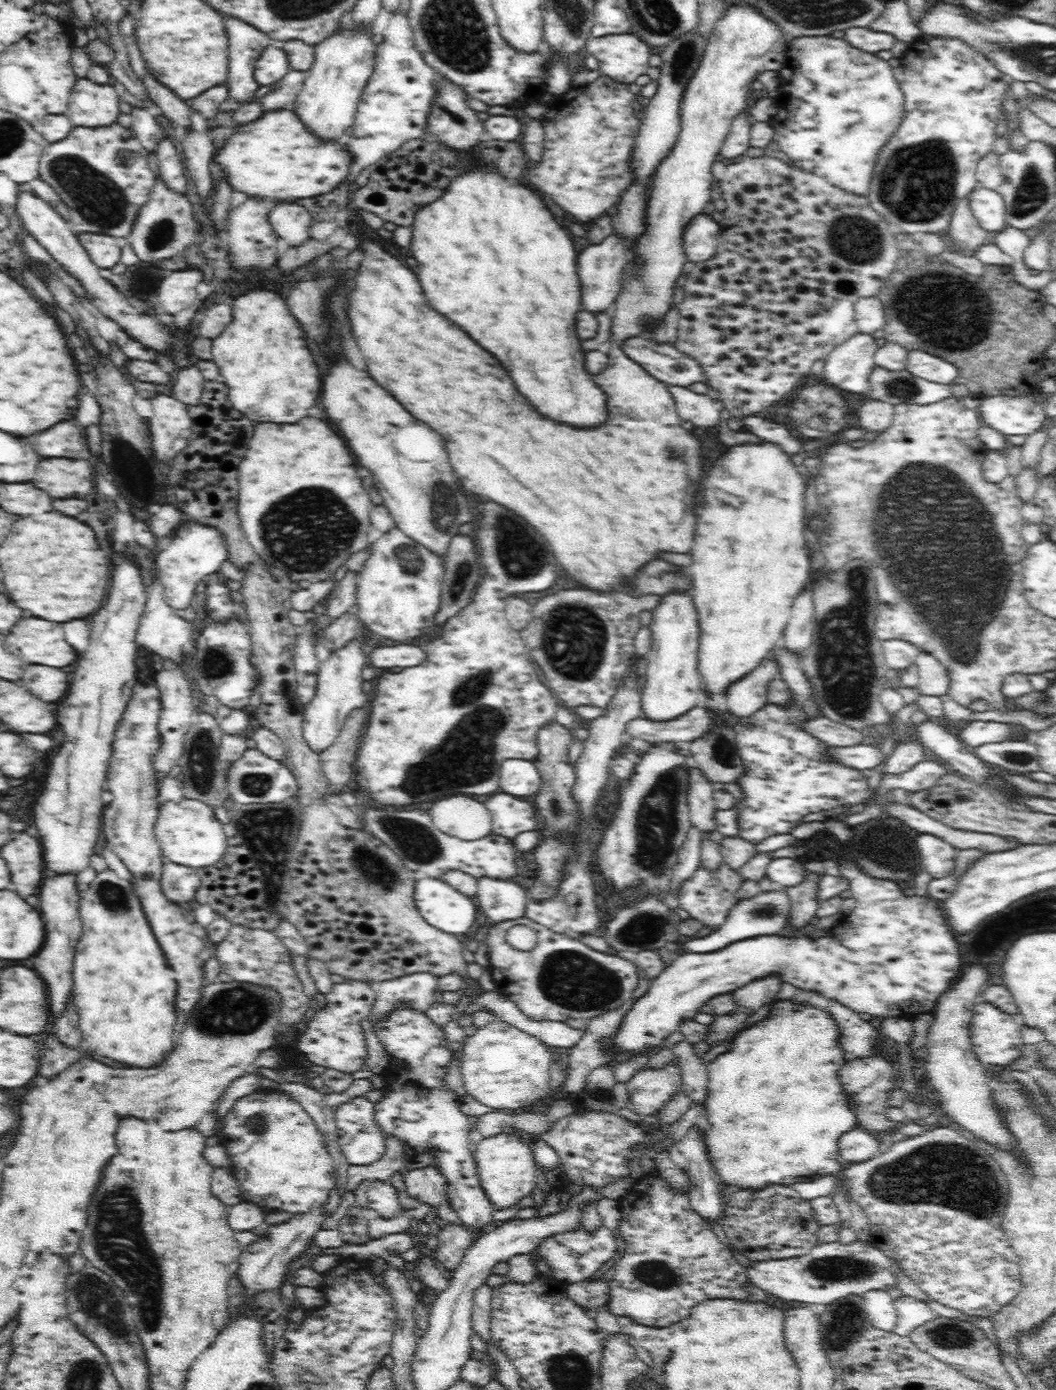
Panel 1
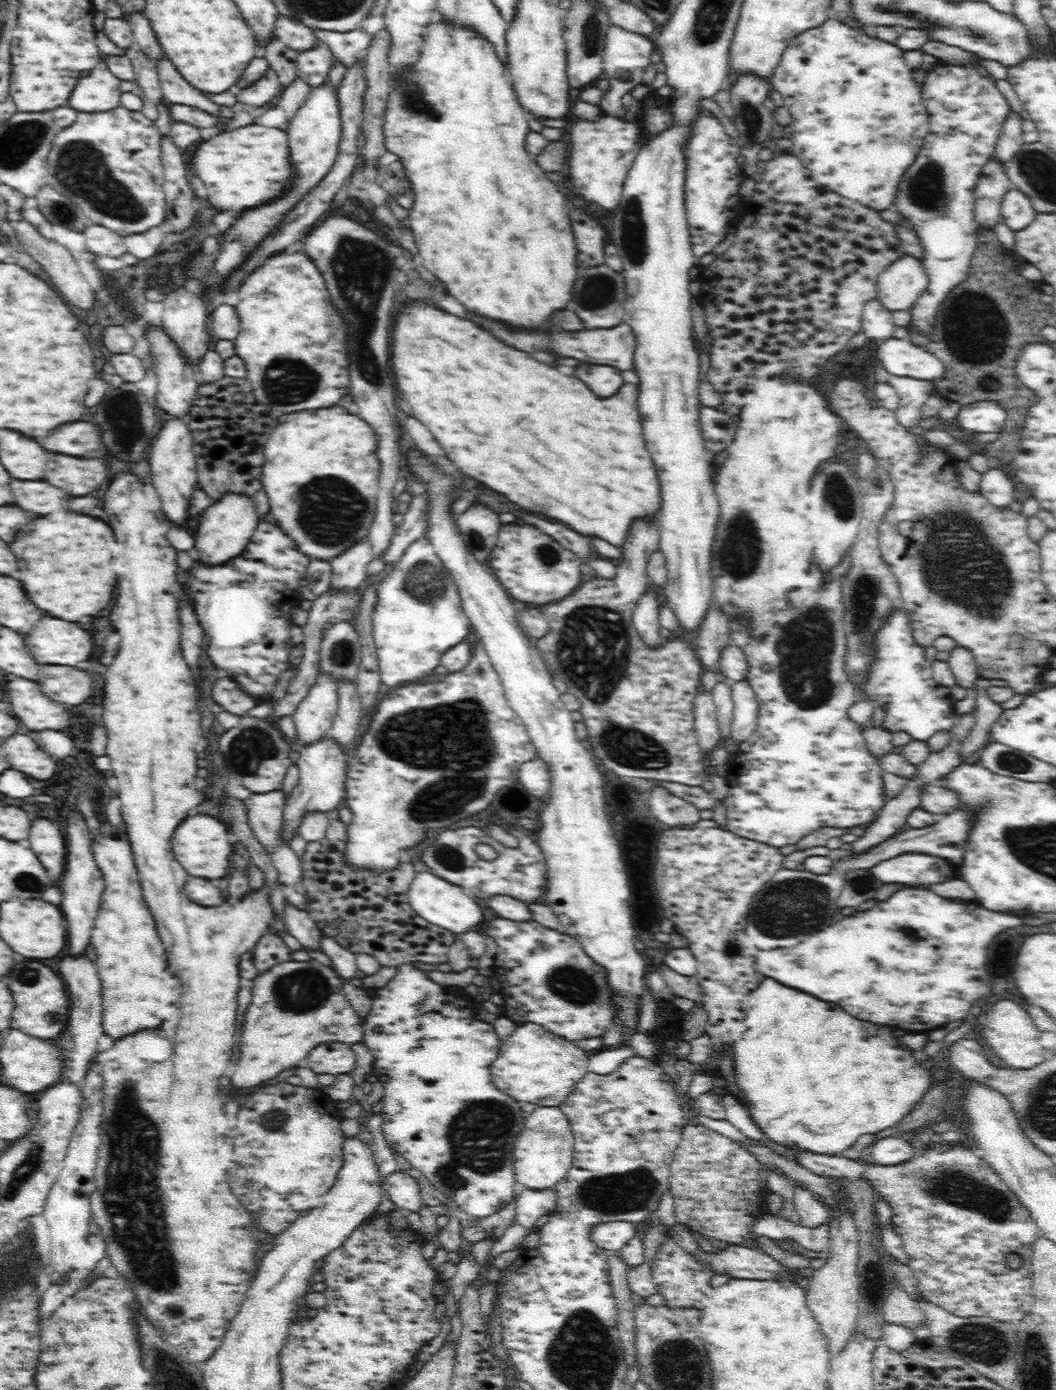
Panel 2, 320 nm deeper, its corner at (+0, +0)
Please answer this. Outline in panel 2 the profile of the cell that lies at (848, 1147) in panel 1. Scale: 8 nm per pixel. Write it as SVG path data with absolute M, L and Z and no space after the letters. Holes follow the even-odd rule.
M889 1137L878 1140L871 1146L871 1159L876 1164L897 1165L909 1161L913 1156L914 1146L906 1142L907 1137Z

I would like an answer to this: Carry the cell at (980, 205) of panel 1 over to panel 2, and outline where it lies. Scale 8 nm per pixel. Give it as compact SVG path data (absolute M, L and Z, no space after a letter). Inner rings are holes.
M1013 188L1003 196L1001 204L1002 222L1012 230L1021 231L1038 214L1032 201L1022 191Z

